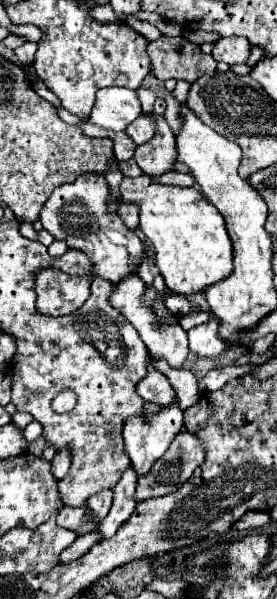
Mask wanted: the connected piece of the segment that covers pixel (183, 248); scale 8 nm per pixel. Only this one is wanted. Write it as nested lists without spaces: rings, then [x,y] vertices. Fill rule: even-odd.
[[[142,174],[138,178],[124,178],[120,194],[124,202],[136,202],[140,206],[140,230],[154,248],[156,266],[160,268],[166,288],[174,294],[190,296],[204,292],[206,286],[232,274],[232,242],[224,218],[196,188],[162,186]]]

